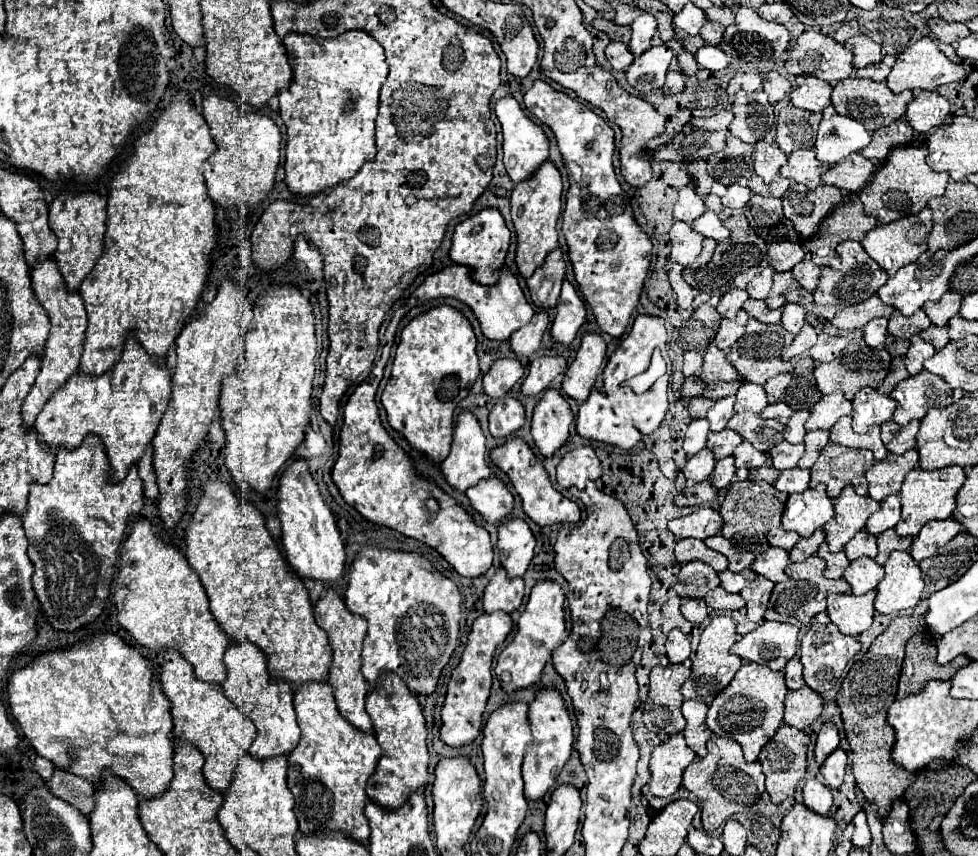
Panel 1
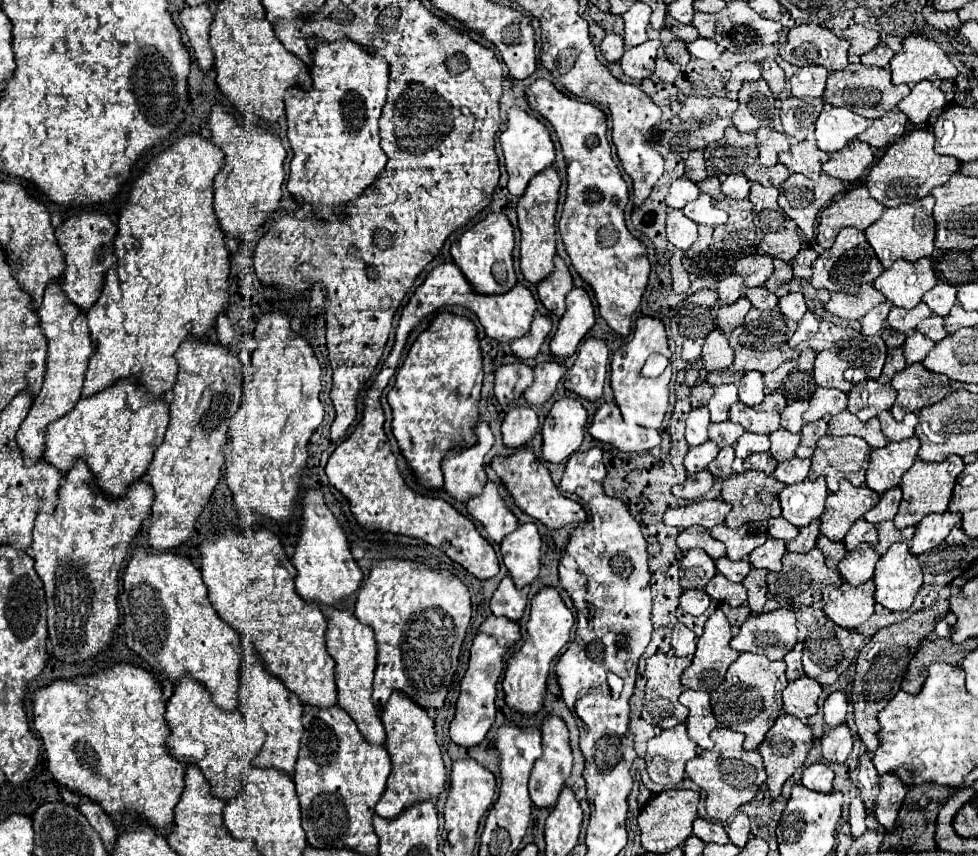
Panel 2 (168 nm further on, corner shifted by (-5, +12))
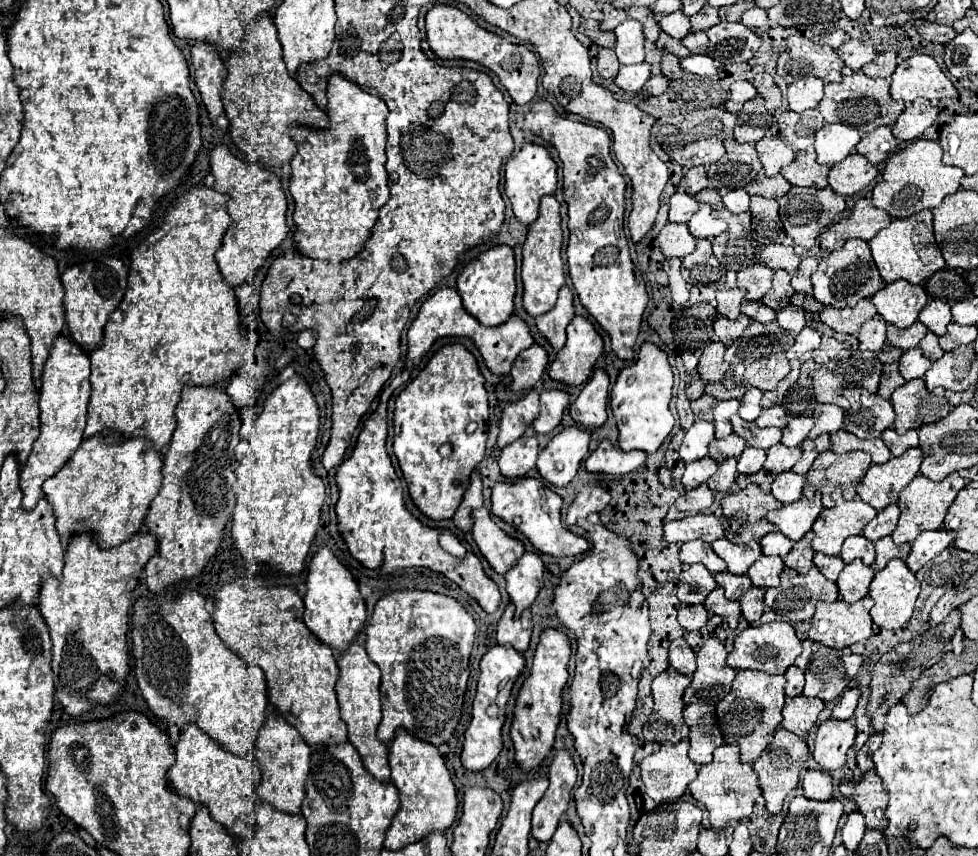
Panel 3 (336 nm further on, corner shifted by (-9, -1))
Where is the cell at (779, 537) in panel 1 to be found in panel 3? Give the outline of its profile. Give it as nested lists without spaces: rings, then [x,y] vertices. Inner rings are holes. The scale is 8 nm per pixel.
[[[774,531],[774,533],[768,533],[762,541],[760,541],[760,547],[762,547],[762,553],[764,555],[778,555],[778,557],[784,557],[792,551],[794,547],[794,541],[784,537],[784,533],[780,531]]]

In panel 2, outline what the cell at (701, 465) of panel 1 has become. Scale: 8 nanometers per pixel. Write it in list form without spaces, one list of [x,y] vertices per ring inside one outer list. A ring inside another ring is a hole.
[[[708,440],[708,442],[700,444],[700,446],[690,448],[688,454],[686,454],[686,458],[684,458],[684,468],[688,472],[700,472],[700,470],[708,468],[708,464],[716,458],[718,450],[720,448],[712,440]]]

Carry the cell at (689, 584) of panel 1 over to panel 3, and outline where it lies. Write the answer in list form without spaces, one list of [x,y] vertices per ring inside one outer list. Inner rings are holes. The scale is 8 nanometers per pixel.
[[[694,563],[690,567],[686,567],[680,573],[680,581],[678,581],[678,599],[684,605],[696,605],[702,603],[706,599],[706,595],[710,591],[716,589],[716,581],[712,577],[712,573],[700,565]]]

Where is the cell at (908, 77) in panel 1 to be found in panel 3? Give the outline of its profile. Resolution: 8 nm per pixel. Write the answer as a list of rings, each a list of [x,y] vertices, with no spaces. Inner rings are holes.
[[[912,55],[902,61],[892,73],[890,95],[902,101],[914,101],[916,97],[924,99],[944,99],[954,97],[956,87],[946,77],[944,69],[930,55]]]

